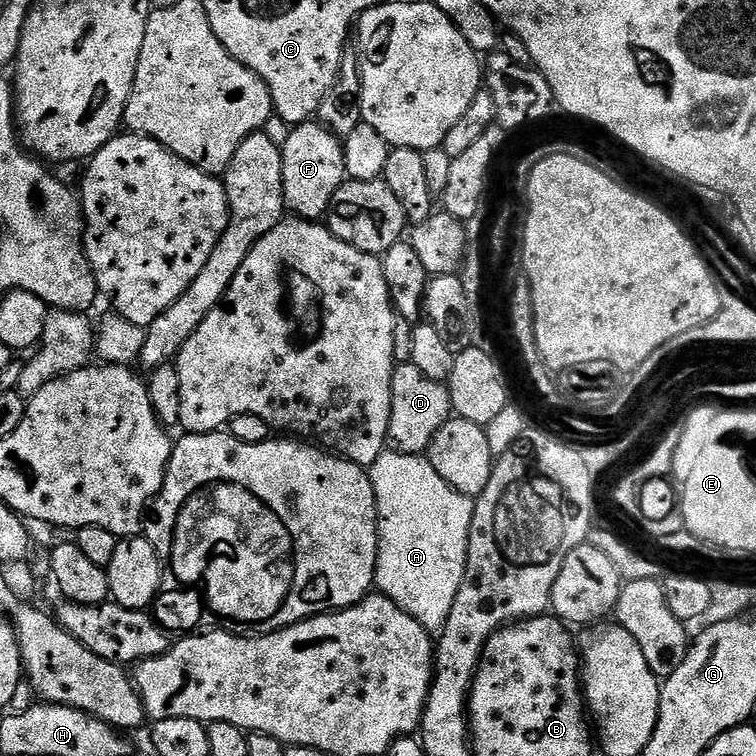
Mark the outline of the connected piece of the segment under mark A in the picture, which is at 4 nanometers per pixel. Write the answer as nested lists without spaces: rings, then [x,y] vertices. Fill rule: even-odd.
[[[386,450],[370,466],[370,475],[376,495],[378,522],[375,587],[379,595],[389,596],[423,628],[439,630],[450,618],[450,606],[454,606],[454,598],[458,598],[458,590],[466,574],[473,497],[464,496],[450,487],[423,455],[411,456],[395,450]]]

